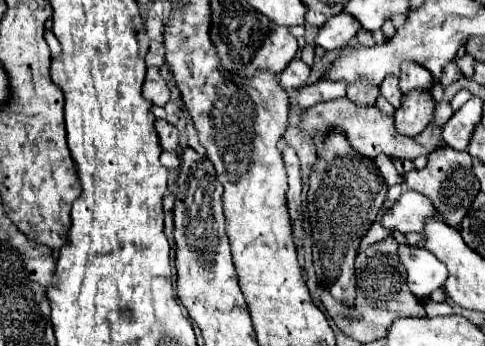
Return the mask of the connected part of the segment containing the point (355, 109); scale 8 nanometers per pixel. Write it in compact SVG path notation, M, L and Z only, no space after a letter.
M348 98L316 104L316 106L308 108L308 110L304 110L304 120L302 120L300 128L302 128L302 132L306 136L314 136L314 134L326 136L328 130L330 130L330 126L344 126L346 136L348 136L350 144L354 146L354 150L358 150L360 154L366 154L366 158L376 158L378 154L386 154L390 158L414 160L418 156L428 156L436 148L444 146L442 128L438 128L434 124L428 124L428 128L422 134L418 134L416 138L402 136L402 134L396 132L392 116L380 112L376 106L356 106Z

